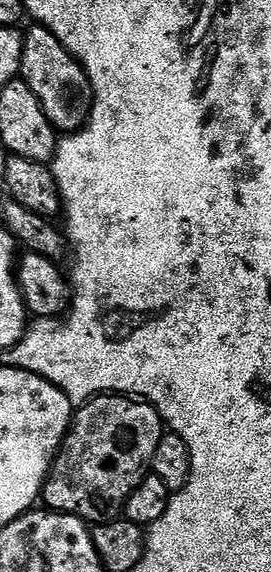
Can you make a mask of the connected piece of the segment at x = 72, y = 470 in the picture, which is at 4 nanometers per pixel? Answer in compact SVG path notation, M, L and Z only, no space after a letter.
M107 393L86 400L73 412L70 430L66 433L62 448L58 450L50 474L42 484L41 502L49 510L80 517L87 525L111 523L125 512L128 497L132 497L132 489L136 489L136 485L140 485L140 481L151 474L150 462L163 434L162 415L157 407L141 398Z

